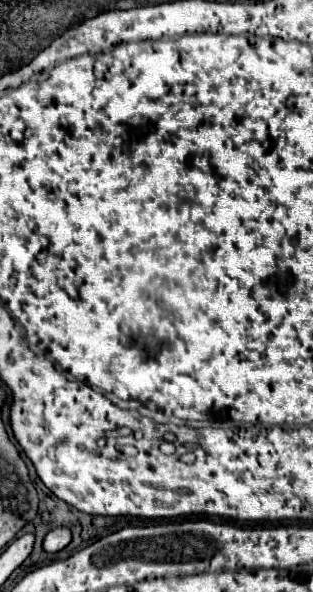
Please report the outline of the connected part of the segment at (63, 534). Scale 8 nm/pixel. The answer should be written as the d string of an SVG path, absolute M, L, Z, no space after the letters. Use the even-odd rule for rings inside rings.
M55 528L55 530L51 530L51 532L45 536L45 540L43 540L43 550L45 550L47 554L55 554L55 552L63 550L69 542L71 542L71 532L69 532L69 528Z

